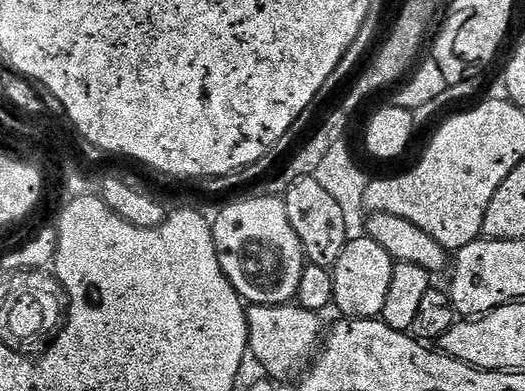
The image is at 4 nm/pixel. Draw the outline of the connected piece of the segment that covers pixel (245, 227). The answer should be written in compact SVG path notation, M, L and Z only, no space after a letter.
M263 193L254 199L237 199L218 213L211 226L219 265L246 304L283 305L296 300L307 260L287 221L284 198Z

